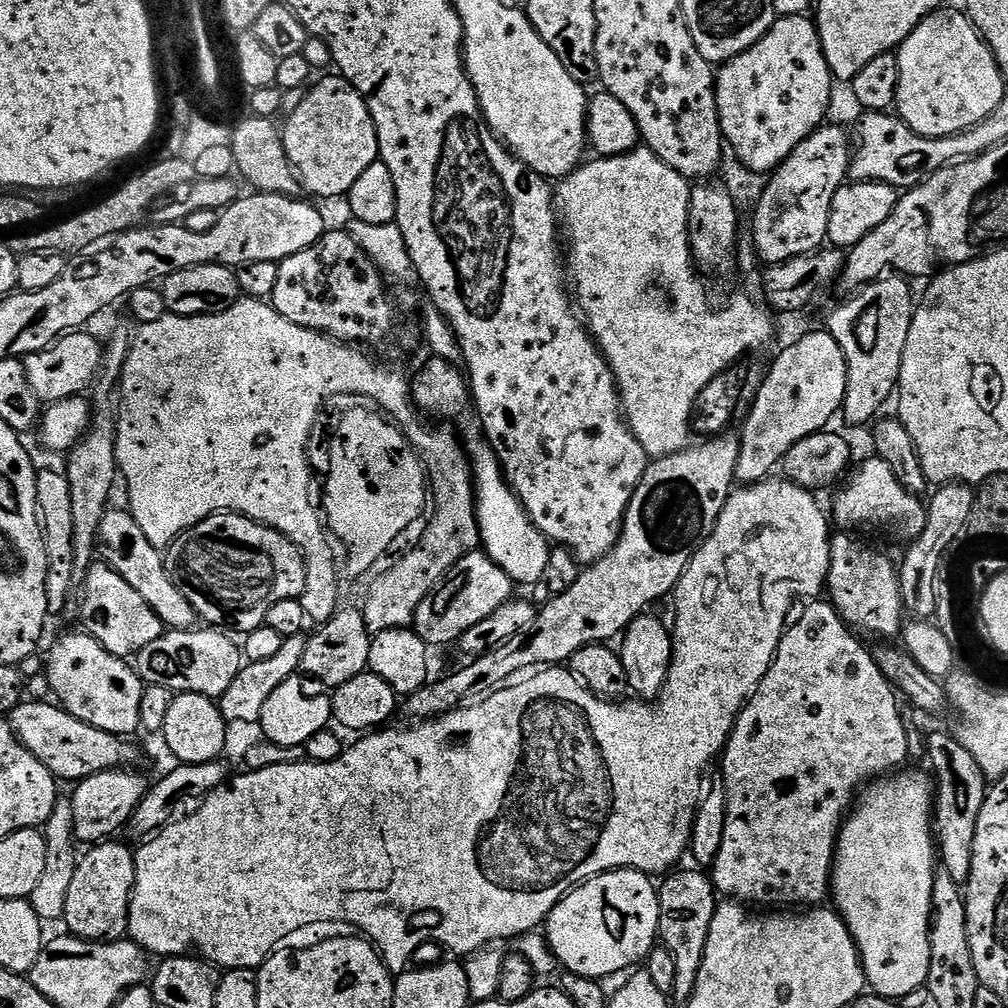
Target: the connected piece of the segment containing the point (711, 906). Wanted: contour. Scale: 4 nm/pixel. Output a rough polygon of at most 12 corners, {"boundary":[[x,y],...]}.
{"boundary":[[701,869],[658,888],[658,936],[674,954],[672,992],[698,982],[718,893]]}

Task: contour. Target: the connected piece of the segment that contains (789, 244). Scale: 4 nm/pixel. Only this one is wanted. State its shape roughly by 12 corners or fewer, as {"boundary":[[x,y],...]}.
{"boundary":[[831,122],[798,142],[752,216],[765,265],[825,247],[854,148]]}

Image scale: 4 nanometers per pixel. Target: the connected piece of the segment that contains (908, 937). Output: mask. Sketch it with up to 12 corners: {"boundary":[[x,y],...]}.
{"boundary":[[897,770],[840,825],[830,900],[867,987],[925,987],[934,780]]}

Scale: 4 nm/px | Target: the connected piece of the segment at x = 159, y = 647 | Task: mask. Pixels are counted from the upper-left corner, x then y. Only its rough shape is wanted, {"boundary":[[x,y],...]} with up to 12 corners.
{"boundary":[[212,626],[168,630],[134,657],[145,685],[218,698],[242,648]]}

